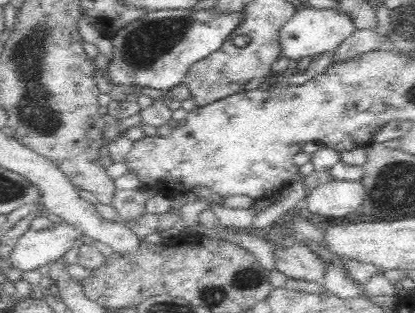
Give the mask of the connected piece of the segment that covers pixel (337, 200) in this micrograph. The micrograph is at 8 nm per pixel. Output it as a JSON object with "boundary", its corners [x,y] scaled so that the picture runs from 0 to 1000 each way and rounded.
{"boundary":[[[800,572],[754,607],[740,607],[728,655],[752,684],[769,684],[786,700],[817,700],[865,681],[880,617],[867,578]]]}

